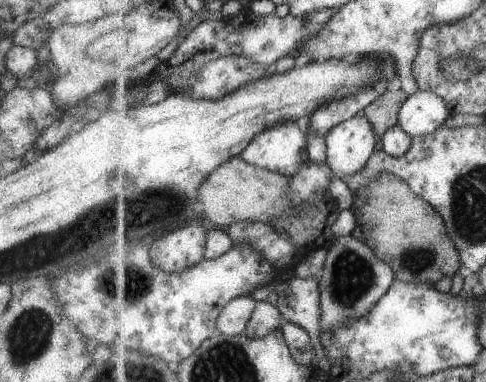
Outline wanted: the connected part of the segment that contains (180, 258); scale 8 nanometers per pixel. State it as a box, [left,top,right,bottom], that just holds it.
[149,220,209,274]

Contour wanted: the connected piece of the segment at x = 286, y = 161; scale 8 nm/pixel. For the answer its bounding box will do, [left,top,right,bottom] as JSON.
[240,121,310,177]

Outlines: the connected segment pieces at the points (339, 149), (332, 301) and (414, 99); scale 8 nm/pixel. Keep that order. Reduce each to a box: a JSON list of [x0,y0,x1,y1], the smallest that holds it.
[[325,116,379,178],[320,235,396,334],[398,89,452,137]]

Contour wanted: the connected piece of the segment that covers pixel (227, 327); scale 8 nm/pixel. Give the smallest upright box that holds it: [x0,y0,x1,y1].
[217,295,258,335]

